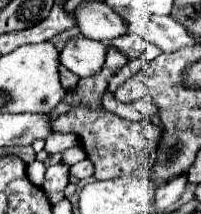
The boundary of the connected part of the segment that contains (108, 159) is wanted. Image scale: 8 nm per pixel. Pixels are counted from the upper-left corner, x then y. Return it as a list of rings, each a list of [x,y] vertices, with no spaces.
[[[113,47],[107,49],[107,61],[101,69],[99,75],[91,77],[91,79],[81,79],[77,83],[77,89],[67,91],[65,95],[65,103],[71,105],[73,109],[67,113],[57,115],[51,121],[51,127],[55,131],[63,131],[63,133],[75,133],[81,139],[81,145],[87,153],[87,159],[91,159],[94,165],[94,177],[97,180],[108,180],[111,177],[119,177],[119,175],[127,175],[133,169],[139,167],[141,157],[149,157],[151,153],[155,153],[159,137],[161,137],[161,129],[157,125],[153,125],[151,121],[125,121],[117,115],[113,115],[111,111],[107,111],[101,103],[101,97],[107,91],[109,79],[127,63],[127,57],[123,57],[119,51],[115,51]]]

